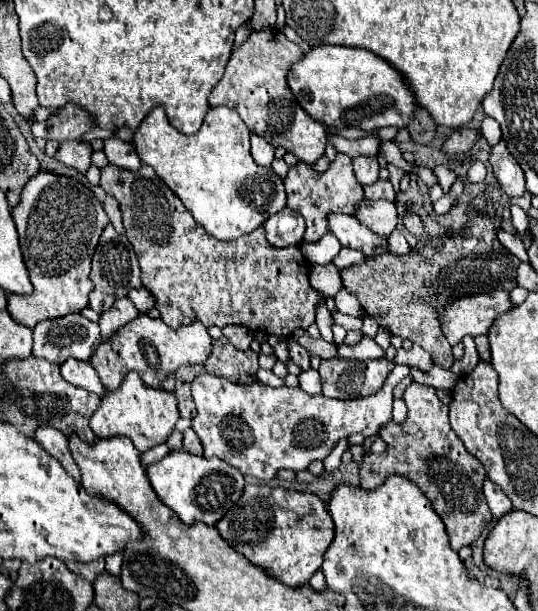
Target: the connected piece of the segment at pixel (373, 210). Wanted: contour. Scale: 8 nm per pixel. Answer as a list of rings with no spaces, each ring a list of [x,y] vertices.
[[[364,200],[356,210],[356,218],[372,232],[384,238],[388,238],[398,226],[396,206],[394,202],[388,202],[388,200],[376,200],[376,202]]]

